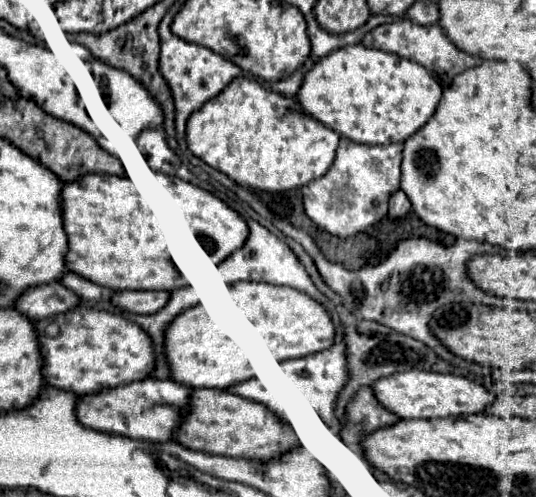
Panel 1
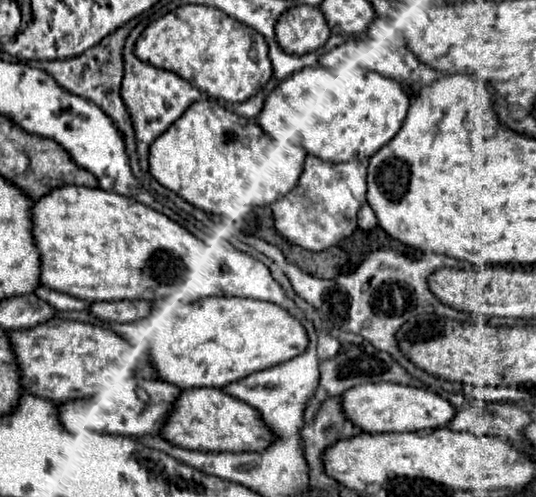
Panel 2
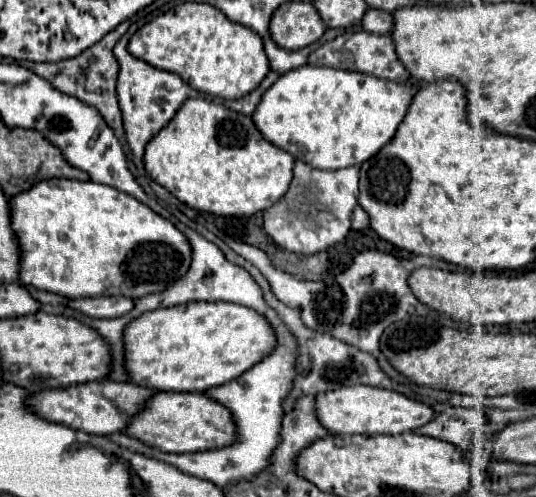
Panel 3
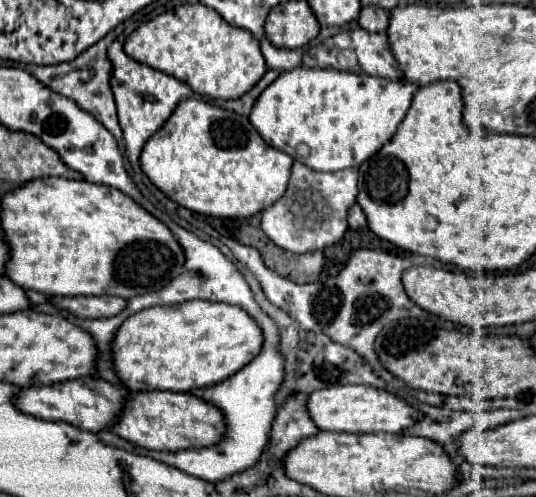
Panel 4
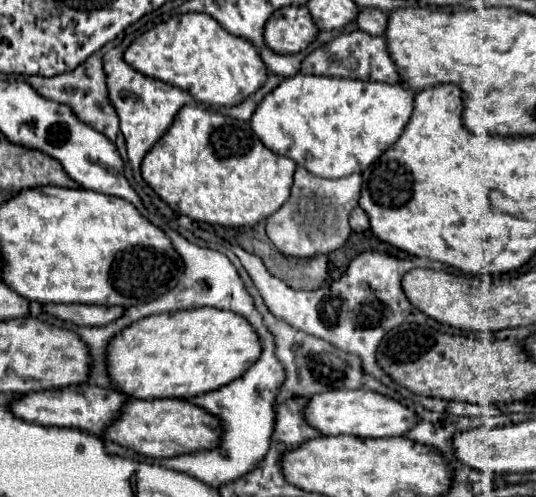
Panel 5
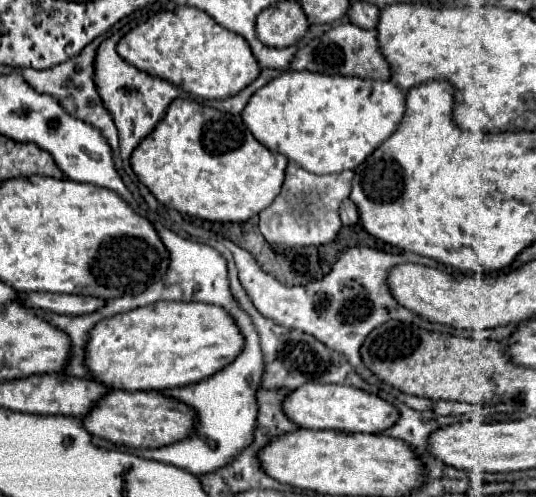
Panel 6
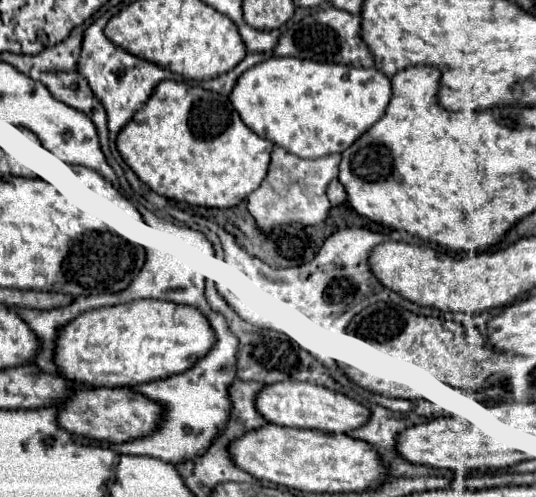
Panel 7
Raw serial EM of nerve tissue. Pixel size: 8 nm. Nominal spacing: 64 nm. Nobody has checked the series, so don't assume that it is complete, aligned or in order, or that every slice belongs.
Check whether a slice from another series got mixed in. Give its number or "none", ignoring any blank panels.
none

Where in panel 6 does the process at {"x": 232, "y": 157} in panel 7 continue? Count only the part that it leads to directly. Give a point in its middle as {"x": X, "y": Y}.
{"x": 203, "y": 162}

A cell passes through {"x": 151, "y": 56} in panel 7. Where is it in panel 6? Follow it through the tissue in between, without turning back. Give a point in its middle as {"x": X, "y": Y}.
{"x": 185, "y": 46}

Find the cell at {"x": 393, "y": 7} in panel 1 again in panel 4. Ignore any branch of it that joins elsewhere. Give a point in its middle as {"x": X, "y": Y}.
{"x": 334, "y": 5}

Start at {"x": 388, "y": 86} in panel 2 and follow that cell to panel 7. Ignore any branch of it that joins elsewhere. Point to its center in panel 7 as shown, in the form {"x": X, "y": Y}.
{"x": 314, "y": 110}

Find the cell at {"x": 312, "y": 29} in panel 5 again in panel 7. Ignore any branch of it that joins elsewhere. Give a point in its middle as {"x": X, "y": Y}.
{"x": 267, "y": 8}

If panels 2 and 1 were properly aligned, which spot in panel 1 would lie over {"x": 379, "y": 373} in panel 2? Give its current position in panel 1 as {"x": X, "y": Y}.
{"x": 401, "y": 362}

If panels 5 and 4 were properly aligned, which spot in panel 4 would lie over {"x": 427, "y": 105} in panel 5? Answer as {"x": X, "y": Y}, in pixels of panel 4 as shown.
{"x": 423, "y": 101}

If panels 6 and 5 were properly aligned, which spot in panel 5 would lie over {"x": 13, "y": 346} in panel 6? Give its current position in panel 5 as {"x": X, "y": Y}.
{"x": 21, "y": 356}

